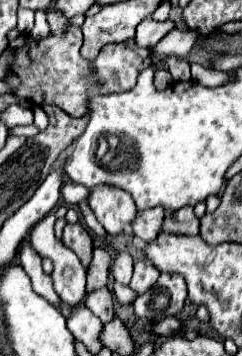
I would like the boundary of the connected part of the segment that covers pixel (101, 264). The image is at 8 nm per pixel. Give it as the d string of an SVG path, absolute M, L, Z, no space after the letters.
M93 250L93 262L91 268L87 272L87 290L95 290L101 286L107 286L107 278L109 278L109 266L111 266L111 258L107 254L107 250Z

